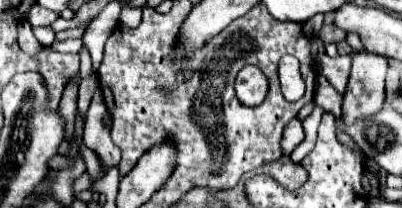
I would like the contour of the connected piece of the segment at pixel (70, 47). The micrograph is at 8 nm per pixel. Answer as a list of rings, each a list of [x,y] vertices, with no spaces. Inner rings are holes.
[[[67,39],[67,41],[55,41],[53,49],[63,51],[63,53],[79,53],[81,49],[81,39]]]

